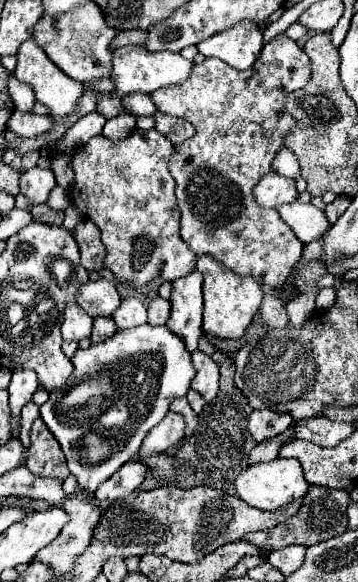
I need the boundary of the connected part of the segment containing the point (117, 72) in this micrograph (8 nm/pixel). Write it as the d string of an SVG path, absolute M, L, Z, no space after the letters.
M121 47L113 51L113 61L111 61L111 75L109 79L115 85L115 93L117 97L125 97L129 93L153 93L161 87L169 87L173 83L181 83L185 81L185 77L189 75L193 63L183 59L179 53L169 53L169 51L157 51L157 53L149 53L143 47Z

